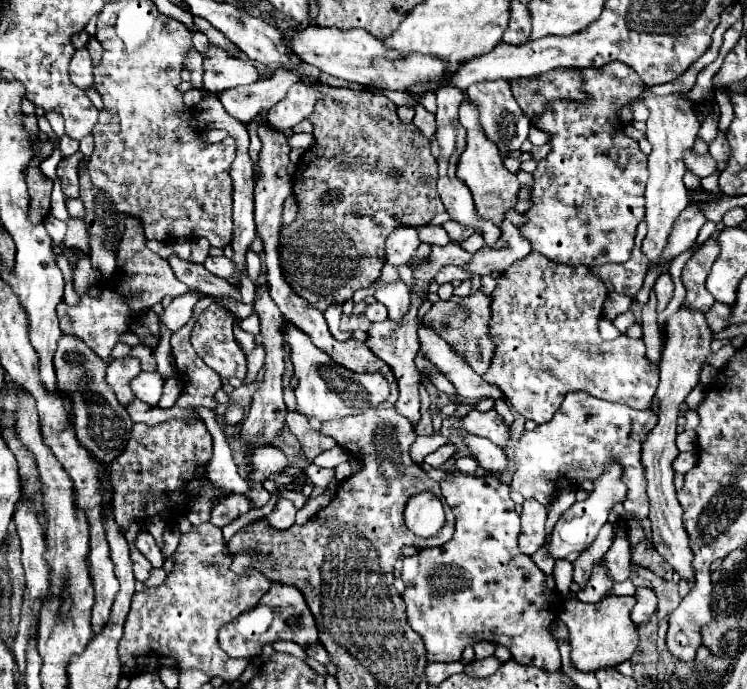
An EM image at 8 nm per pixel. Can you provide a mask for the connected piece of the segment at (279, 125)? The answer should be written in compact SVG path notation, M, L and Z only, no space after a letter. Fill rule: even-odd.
M297 82L289 88L289 94L267 112L267 122L277 130L293 128L313 112L315 102L317 86L309 86L309 82Z

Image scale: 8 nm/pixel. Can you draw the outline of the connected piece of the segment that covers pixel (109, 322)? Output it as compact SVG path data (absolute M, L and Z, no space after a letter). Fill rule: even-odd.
M127 216L125 220L127 220L125 222L125 234L123 234L123 240L121 240L121 246L117 252L119 272L105 282L103 296L99 296L99 298L81 296L77 306L69 308L67 304L59 304L59 310L57 310L63 334L73 334L73 336L81 338L103 360L109 358L119 336L123 332L127 332L131 318L153 308L165 296L177 298L181 294L189 292L189 288L185 284L177 282L169 262L145 246L143 224L133 216Z

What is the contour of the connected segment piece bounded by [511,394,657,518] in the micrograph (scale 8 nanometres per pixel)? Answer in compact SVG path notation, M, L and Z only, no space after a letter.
M567 394L565 402L561 404L561 408L557 410L557 414L553 416L551 422L537 426L533 432L521 434L519 444L515 446L515 452L513 452L515 474L511 480L511 490L523 494L525 498L533 498L537 492L543 492L543 494L555 498L555 492L567 490L581 480L595 480L611 460L617 460L625 466L625 484L629 488L627 500L623 504L625 510L639 518L647 518L649 500L645 494L645 474L643 474L643 466L641 466L641 442L647 438L649 430L655 424L657 424L657 414L653 414L649 410L641 412L641 410L629 408L625 404L611 404L605 400L589 398L587 394Z

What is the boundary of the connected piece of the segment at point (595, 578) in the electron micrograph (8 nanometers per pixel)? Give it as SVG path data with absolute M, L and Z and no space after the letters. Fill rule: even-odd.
M597 560L595 566L593 566L593 572L591 572L591 576L589 576L587 586L585 586L581 592L577 592L577 598L579 598L581 602L599 602L601 598L605 598L605 592L607 592L611 586L613 586L613 578L607 574L603 562Z

